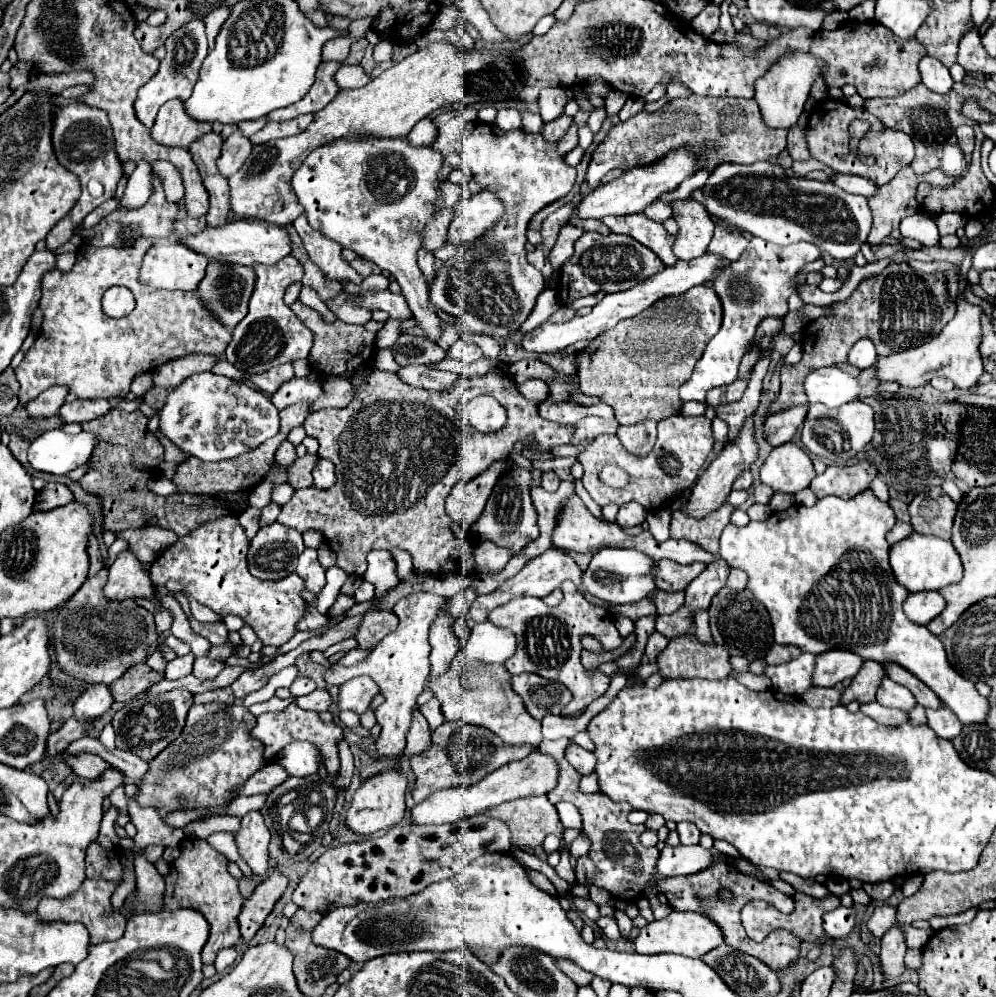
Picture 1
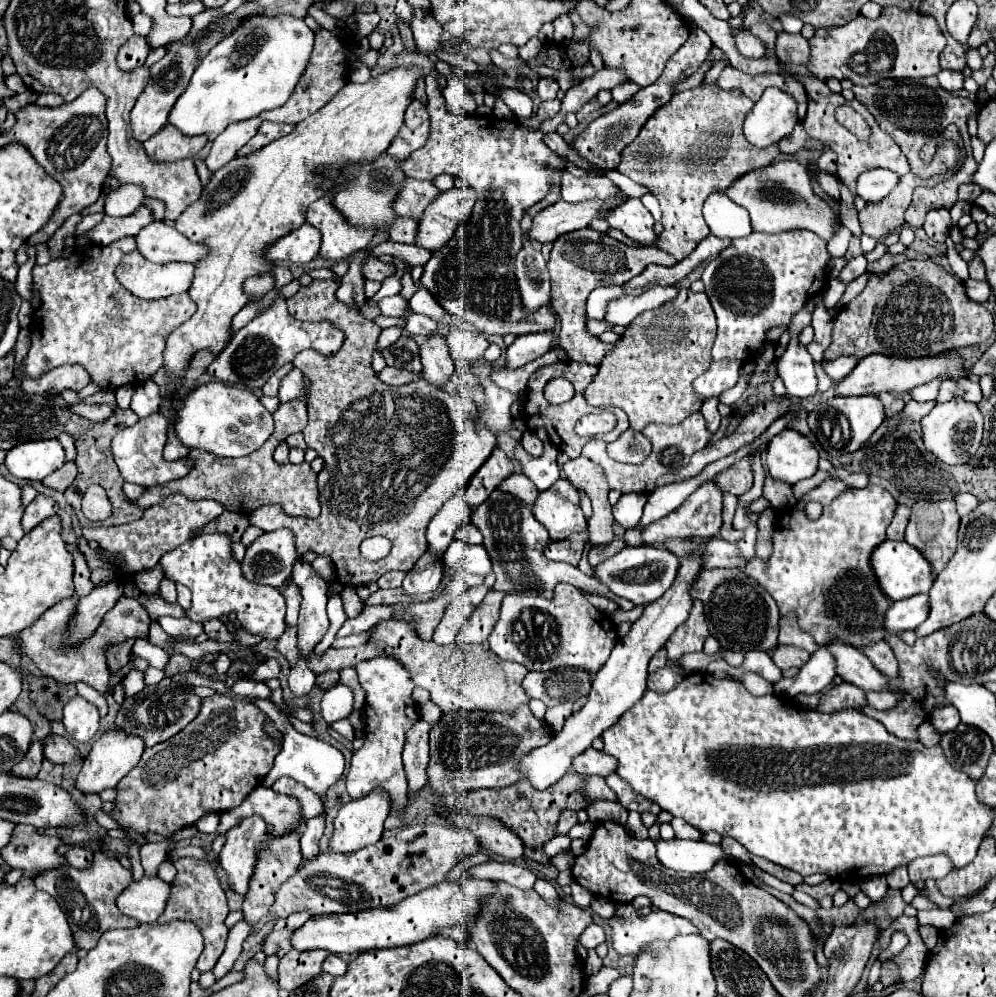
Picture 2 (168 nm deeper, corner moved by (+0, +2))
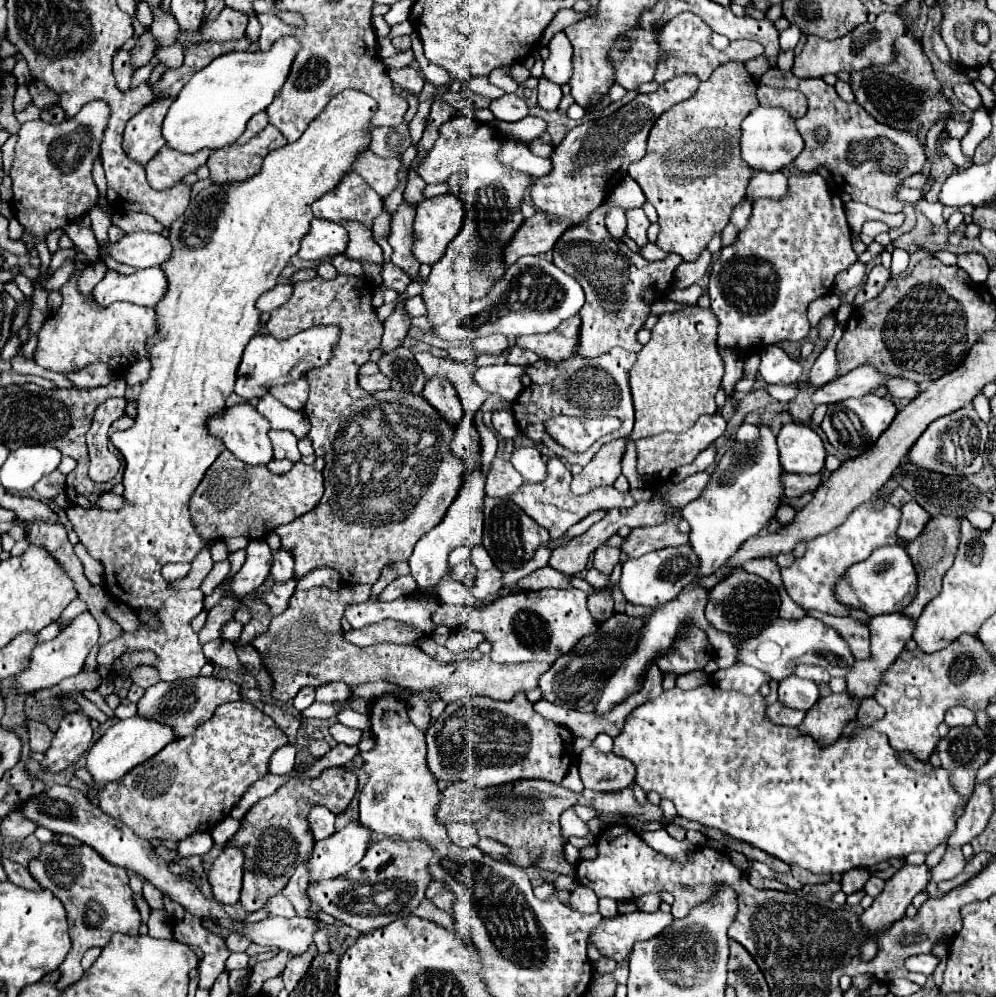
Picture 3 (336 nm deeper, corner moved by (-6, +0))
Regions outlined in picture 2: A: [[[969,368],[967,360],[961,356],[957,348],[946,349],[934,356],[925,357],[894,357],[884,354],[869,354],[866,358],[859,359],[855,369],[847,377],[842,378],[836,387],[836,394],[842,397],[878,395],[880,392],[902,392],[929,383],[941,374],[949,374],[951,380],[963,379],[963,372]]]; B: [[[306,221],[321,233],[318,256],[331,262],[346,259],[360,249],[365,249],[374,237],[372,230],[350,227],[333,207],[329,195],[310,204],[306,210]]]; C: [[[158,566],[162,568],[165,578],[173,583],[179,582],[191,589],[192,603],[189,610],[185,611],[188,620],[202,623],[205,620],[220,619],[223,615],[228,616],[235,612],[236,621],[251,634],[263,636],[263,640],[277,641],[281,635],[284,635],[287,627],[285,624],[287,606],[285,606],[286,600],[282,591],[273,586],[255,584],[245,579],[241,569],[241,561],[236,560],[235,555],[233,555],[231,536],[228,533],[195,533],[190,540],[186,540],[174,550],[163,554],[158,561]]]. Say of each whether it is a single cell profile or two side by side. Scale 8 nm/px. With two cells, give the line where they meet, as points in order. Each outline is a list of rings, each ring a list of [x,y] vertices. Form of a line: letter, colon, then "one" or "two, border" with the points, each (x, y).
A: one
B: one
C: one

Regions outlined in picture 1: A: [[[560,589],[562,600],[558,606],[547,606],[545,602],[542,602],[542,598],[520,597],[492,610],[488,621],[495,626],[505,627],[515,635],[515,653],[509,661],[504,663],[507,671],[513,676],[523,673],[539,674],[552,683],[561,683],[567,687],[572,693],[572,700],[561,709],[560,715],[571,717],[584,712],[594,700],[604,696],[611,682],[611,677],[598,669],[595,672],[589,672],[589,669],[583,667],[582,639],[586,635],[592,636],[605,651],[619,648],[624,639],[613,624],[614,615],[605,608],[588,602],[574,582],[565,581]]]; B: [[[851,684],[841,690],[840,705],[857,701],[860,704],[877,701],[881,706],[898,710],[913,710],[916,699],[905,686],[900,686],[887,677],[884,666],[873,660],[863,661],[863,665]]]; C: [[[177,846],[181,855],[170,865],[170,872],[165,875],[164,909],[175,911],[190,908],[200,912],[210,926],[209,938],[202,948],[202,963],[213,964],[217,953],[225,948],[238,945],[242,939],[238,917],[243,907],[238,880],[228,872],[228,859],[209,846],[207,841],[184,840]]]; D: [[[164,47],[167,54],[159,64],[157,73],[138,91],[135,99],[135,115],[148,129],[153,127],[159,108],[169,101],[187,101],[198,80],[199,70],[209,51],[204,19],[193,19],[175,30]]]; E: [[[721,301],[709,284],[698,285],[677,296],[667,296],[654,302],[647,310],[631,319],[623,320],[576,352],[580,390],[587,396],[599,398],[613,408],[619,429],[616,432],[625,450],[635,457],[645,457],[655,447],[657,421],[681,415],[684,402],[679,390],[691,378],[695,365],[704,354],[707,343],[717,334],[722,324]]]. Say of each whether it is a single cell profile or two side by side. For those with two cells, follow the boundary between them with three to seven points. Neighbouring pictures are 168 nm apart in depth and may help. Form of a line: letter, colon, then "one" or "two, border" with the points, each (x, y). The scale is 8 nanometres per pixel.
A: one
B: two, border (886, 675), (880, 680), (879, 687), (875, 692), (876, 699)
C: one
D: one
E: two, border (656, 421), (654, 419), (645, 419), (632, 424), (619, 425)

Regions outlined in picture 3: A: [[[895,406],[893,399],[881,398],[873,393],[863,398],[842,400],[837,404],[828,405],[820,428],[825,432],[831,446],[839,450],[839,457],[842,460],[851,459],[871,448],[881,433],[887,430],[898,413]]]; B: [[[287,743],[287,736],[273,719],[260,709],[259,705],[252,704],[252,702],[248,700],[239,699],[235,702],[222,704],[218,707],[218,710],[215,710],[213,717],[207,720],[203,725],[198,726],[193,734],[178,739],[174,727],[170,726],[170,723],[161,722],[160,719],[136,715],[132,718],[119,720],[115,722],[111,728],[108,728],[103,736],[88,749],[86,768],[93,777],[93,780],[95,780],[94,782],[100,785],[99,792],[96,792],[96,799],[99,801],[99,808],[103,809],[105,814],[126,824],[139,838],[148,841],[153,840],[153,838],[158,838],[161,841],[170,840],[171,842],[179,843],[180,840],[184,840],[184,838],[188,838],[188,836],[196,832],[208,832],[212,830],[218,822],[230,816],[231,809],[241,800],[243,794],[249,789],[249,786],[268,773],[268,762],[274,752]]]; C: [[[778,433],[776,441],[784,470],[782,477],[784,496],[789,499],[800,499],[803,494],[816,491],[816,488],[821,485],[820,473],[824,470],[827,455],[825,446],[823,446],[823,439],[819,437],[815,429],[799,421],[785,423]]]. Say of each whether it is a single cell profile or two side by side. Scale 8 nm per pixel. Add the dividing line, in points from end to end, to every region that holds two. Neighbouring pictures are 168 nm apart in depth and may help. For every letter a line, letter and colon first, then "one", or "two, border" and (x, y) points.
A: one
B: two, border (176, 739), (153, 756), (134, 765), (121, 778), (100, 785)
C: two, border (784, 473), (802, 473), (819, 473)

